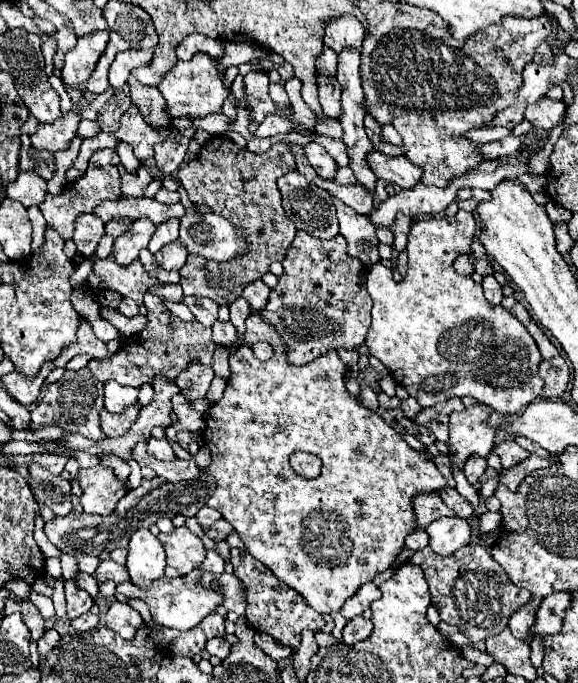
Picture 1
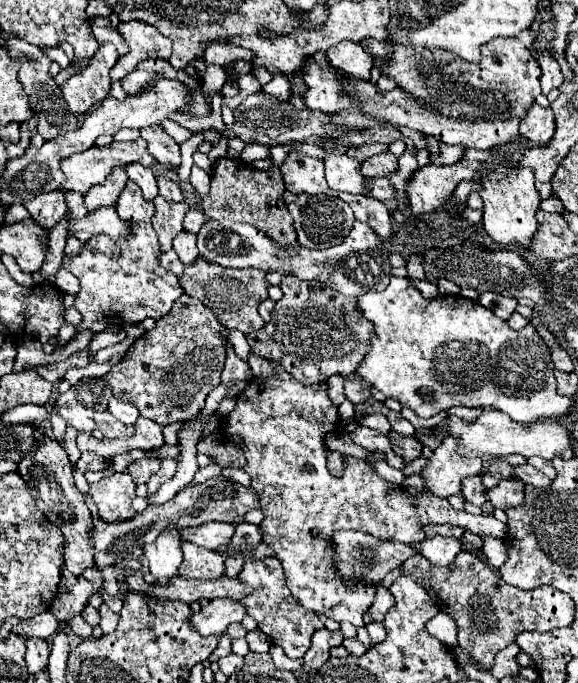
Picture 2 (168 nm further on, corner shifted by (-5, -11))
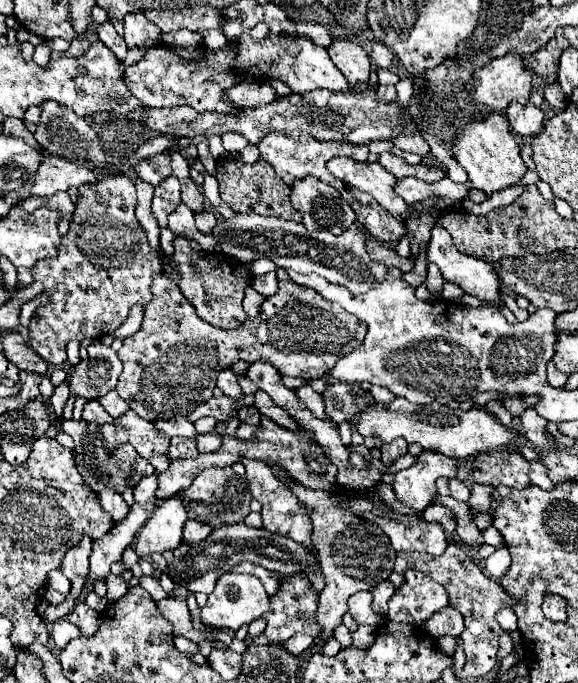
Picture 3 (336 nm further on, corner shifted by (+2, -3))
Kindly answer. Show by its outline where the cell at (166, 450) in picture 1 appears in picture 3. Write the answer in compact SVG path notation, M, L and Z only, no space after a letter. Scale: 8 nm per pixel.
M61 420L61 430L73 438L77 468L79 468L85 484L95 492L105 490L105 488L117 488L119 492L123 492L125 484L137 484L143 476L149 476L155 472L155 468L145 458L141 458L133 450L131 444L121 444L115 450L111 450L111 454L107 456L107 452L103 450L103 440L97 434L95 424L89 424L83 420Z

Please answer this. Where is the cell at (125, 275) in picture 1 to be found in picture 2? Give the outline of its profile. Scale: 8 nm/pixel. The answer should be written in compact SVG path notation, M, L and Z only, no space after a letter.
M132 180L126 182L126 188L118 196L116 212L130 226L128 238L112 240L106 234L96 234L76 256L62 258L62 266L80 280L80 292L76 294L74 308L82 314L82 320L72 338L76 338L82 330L92 330L96 336L112 326L121 329L129 324L138 324L144 318L160 320L170 312L176 298L184 294L178 278L158 262L162 252L150 222L154 202L146 202Z

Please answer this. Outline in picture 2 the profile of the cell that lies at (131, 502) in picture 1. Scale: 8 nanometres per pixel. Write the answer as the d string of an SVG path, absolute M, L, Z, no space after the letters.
M162 458L160 472L156 476L152 476L152 480L148 482L148 496L152 496L162 482L170 480L176 474L176 466L178 466L178 460L176 458Z

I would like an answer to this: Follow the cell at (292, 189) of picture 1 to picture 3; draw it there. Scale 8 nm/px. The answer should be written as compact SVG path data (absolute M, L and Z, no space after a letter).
M311 176L297 180L295 186L291 186L289 200L303 216L303 226L307 230L343 234L355 220L353 208L339 196L339 192Z

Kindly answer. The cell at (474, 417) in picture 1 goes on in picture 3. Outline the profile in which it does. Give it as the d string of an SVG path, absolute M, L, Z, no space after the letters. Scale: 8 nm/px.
M423 450L415 456L415 464L411 468L395 474L393 490L405 506L423 512L431 504L431 498L437 492L435 482L441 476L457 476L457 460L447 458L441 452Z

